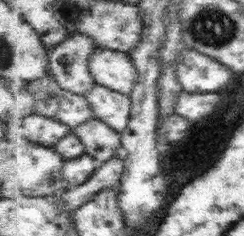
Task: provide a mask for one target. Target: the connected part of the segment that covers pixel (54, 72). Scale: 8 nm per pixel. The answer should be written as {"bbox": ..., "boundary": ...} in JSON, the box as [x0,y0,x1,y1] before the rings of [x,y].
{"bbox":[50,34,98,95],"boundary":[[[70,34],[50,52],[50,75],[68,91],[85,95],[95,88],[95,78],[91,72],[91,57],[98,48],[96,42],[87,35]]]}

